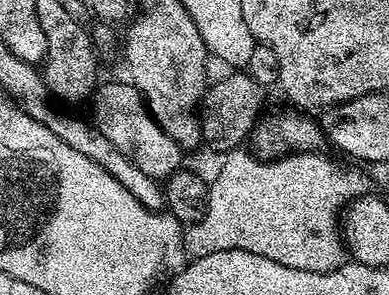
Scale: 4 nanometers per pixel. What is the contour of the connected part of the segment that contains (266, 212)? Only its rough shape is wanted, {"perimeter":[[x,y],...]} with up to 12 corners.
{"perimeter":[[226,152],[188,260],[345,261],[367,179],[324,153]]}

